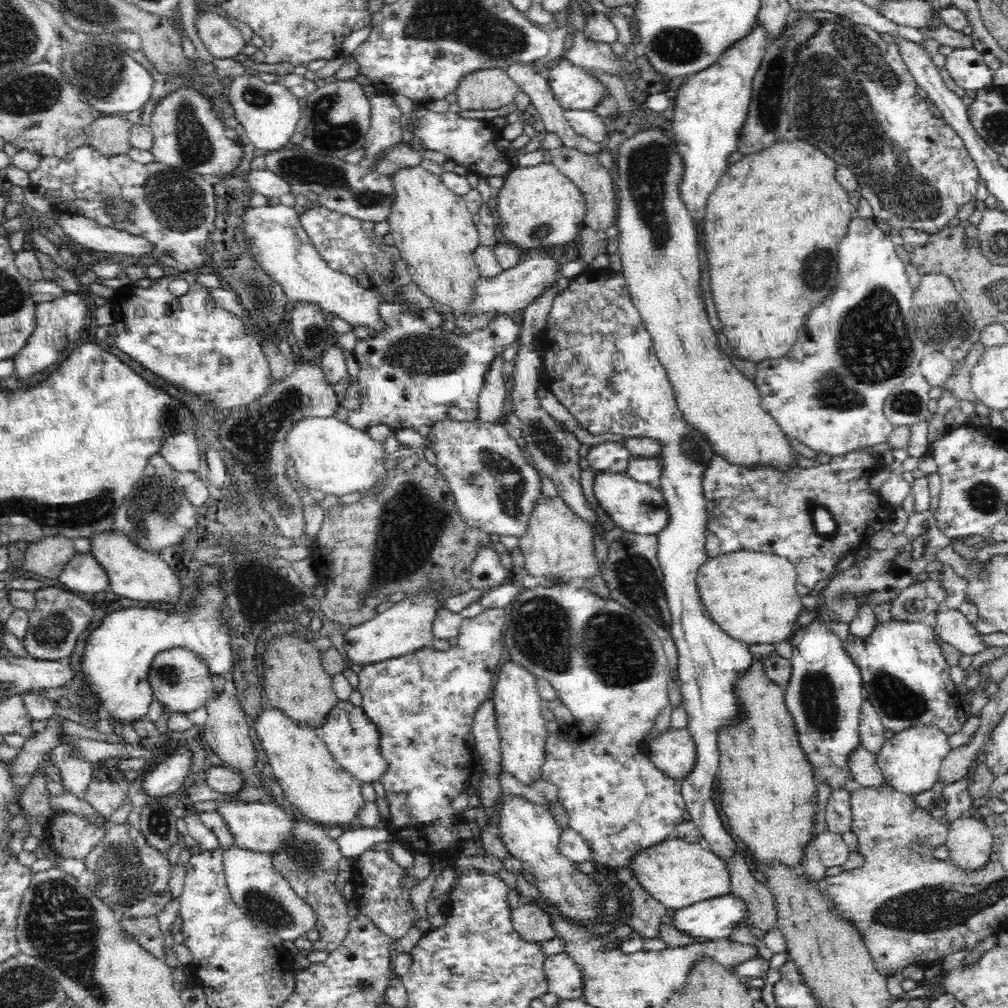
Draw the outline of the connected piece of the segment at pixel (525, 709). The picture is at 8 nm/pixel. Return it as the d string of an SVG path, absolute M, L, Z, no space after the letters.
M515 662L502 664L502 670L495 678L494 696L491 696L496 709L496 726L501 742L502 771L512 774L522 784L532 784L540 780L538 772L544 762L544 742L546 726L542 717L542 703L536 690L537 677Z

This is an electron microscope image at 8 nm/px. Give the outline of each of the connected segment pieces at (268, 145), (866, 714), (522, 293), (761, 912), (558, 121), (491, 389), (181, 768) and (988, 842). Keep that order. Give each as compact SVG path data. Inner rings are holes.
M236 76L228 84L230 104L236 120L242 124L246 138L260 150L281 150L290 146L295 130L301 128L301 110L298 98L280 84L266 83L258 78Z
M864 698L860 706L859 719L860 744L868 750L868 753L878 754L878 750L887 739L884 737L884 725L880 715L867 698Z
M538 248L526 251L518 266L503 270L493 277L479 276L479 285L475 289L475 298L471 306L478 314L492 314L492 318L504 316L513 317L520 310L524 310L531 302L536 300L550 286L558 281L558 262L544 252L538 252Z
M738 851L724 858L724 862L730 873L731 892L748 905L748 922L764 932L772 930L777 926L778 917L776 903L768 887L750 873L748 864Z
M532 63L508 66L506 69L510 79L531 98L545 125L545 131L555 133L564 146L574 148L583 154L597 155L604 150L600 143L594 143L576 134L575 130L563 115L564 108L556 101L549 88L546 77L541 76Z
M502 353L491 362L483 389L479 394L479 409L477 419L480 422L498 422L500 412L508 392L508 385L504 382L502 375L502 366L504 366L504 357Z
M182 742L174 754L170 754L152 772L146 773L146 778L142 781L142 791L147 794L149 800L179 792L184 779L191 775L190 762L190 750Z
M958 817L948 823L946 846L952 864L969 871L980 870L991 857L995 833L982 819Z

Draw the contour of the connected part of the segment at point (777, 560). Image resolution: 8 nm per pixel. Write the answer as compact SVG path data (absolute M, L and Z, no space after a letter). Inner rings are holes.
M737 552L720 554L708 558L697 572L696 582L701 601L710 614L712 621L722 628L730 637L752 644L778 644L793 637L802 612L802 596L796 592L797 572L792 562L772 553Z

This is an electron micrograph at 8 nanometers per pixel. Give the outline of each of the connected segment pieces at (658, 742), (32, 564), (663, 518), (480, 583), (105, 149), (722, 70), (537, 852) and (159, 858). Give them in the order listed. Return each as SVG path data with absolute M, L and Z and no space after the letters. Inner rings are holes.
M670 727L655 739L650 738L649 758L656 769L682 782L696 766L696 747L687 727Z
M62 536L42 538L29 544L21 568L44 578L57 578L76 554L71 539Z
M597 472L594 476L594 495L598 504L616 523L616 527L626 533L658 536L668 526L670 514L662 492L650 484L635 482L625 472Z
M492 544L483 547L471 565L471 588L487 589L502 585L508 581L510 573L500 563L500 554L494 551Z
M97 115L85 128L87 145L106 156L127 154L131 150L130 126L126 116Z
M757 22L753 30L726 50L716 63L698 72L694 77L686 78L688 82L680 86L678 98L674 104L672 127L678 153L682 155L684 165L684 176L680 182L680 200L684 201L701 237L699 241L699 261L702 268L701 290L709 321L718 334L721 333L722 325L714 308L714 300L710 292L710 276L706 266L708 262L706 262L705 248L702 246L704 214L710 194L728 168L728 157L737 152L740 130L744 128L744 120L748 116L753 80L760 69L768 40L768 32L764 30L762 23Z
M523 795L513 796L503 802L499 819L499 837L508 852L522 861L522 872L533 874L536 887L542 898L555 906L557 914L580 924L594 922L602 916L603 909L598 909L602 898L602 888L592 881L590 873L576 869L576 863L560 855L560 838L563 829L558 825L549 809L541 803L532 803Z
M127 822L108 823L100 841L85 858L85 885L114 911L119 920L157 916L172 899L168 886L171 866L167 855L150 846L145 836Z

